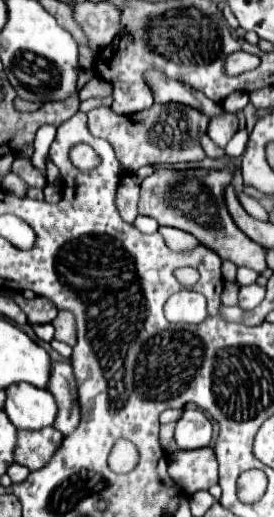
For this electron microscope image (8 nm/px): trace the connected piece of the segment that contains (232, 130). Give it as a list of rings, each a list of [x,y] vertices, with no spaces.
[[[221,113],[221,117],[213,117],[209,121],[209,129],[207,129],[207,135],[219,145],[219,147],[225,147],[229,143],[229,139],[237,133],[239,129],[239,119],[235,113]]]

